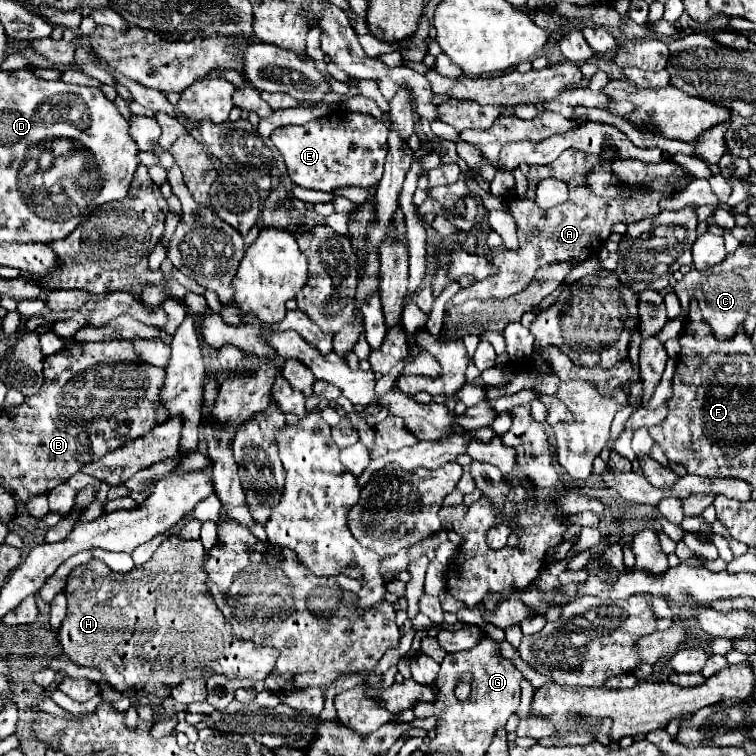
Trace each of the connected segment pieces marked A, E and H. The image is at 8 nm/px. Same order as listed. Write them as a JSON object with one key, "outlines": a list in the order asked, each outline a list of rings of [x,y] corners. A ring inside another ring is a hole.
{"outlines":[[[[564,151],[554,163],[550,165],[534,165],[528,173],[528,197],[526,199],[508,199],[510,213],[518,223],[518,239],[520,247],[518,251],[506,251],[500,249],[492,255],[492,261],[498,265],[500,273],[494,277],[488,277],[484,281],[476,281],[474,285],[460,289],[452,299],[450,305],[460,305],[468,299],[504,299],[514,295],[516,291],[522,291],[534,277],[536,269],[546,263],[566,261],[566,263],[582,263],[590,257],[596,257],[602,245],[606,243],[612,225],[614,223],[634,223],[646,217],[652,217],[658,213],[658,201],[664,195],[672,195],[672,191],[632,191],[632,197],[620,197],[620,199],[602,199],[596,197],[586,187],[586,175],[592,171],[596,163],[602,163],[598,155],[584,155],[582,151]],[[546,179],[558,179],[568,185],[568,201],[562,205],[556,205],[552,209],[542,209],[534,203],[536,185]]],[[[334,111],[306,125],[280,127],[272,133],[270,141],[282,153],[288,175],[296,185],[314,191],[332,191],[336,187],[374,187],[376,183],[380,183],[384,157],[388,153],[386,137],[388,127],[384,125],[384,121],[362,113]]],[[[172,537],[160,545],[146,565],[134,567],[128,573],[114,573],[98,559],[92,559],[88,565],[74,567],[64,589],[68,597],[68,615],[58,631],[64,655],[80,667],[102,671],[104,683],[120,693],[136,689],[158,699],[164,699],[166,691],[180,685],[186,677],[208,679],[210,675],[226,675],[230,679],[264,681],[276,667],[278,651],[258,647],[252,641],[236,639],[232,635],[232,625],[208,595],[208,587],[204,587],[208,577],[204,571],[204,555],[206,549],[200,539],[186,541]]]]}

